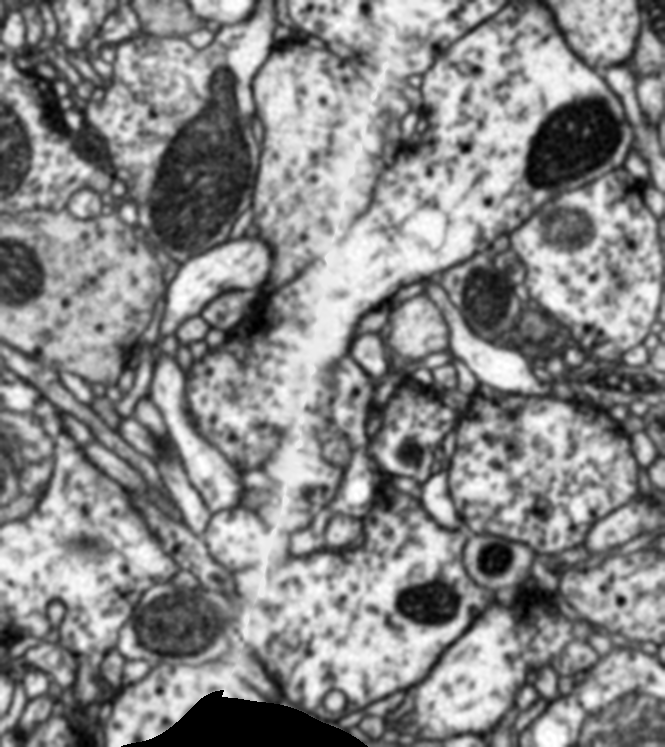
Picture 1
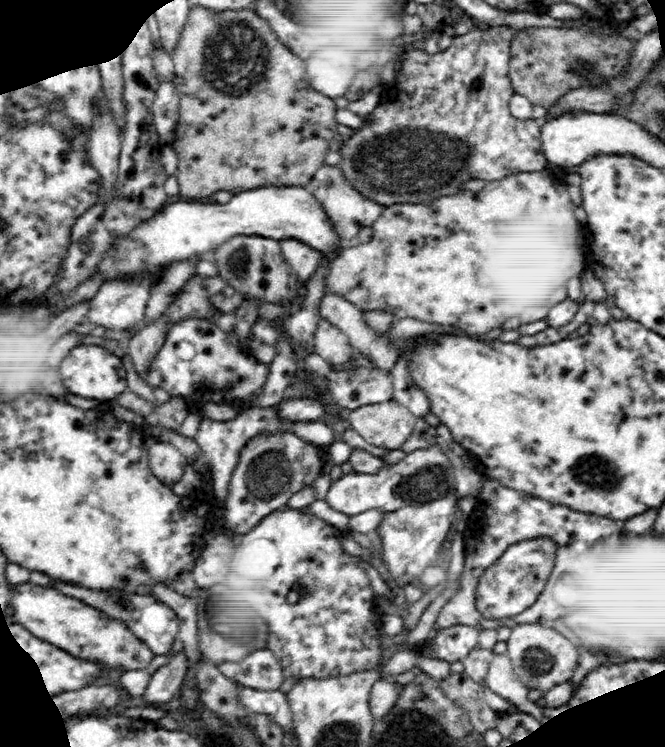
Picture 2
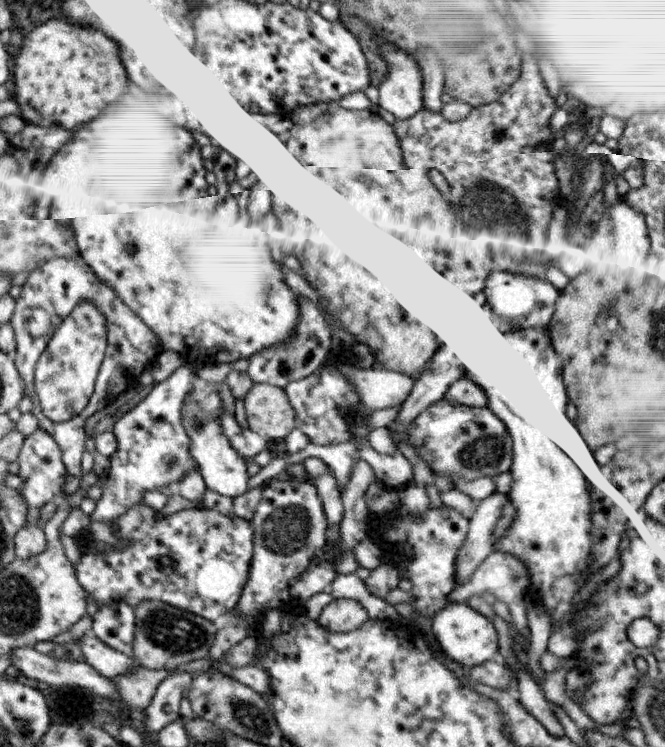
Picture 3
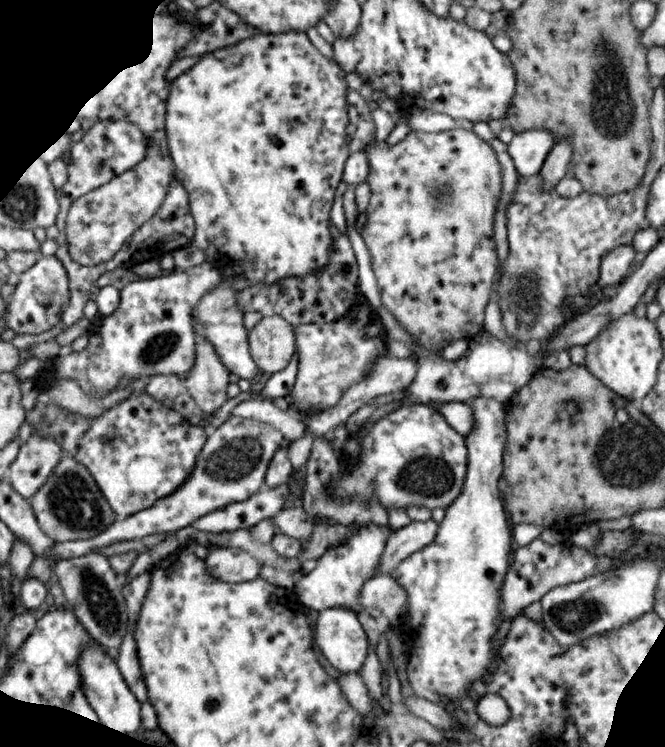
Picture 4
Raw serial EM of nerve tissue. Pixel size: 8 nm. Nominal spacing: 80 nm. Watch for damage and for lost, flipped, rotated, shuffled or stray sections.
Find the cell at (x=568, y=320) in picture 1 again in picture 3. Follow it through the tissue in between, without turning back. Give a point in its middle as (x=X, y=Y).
(x=53, y=291)

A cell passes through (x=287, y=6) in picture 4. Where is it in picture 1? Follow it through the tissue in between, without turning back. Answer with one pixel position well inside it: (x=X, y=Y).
(x=591, y=0)

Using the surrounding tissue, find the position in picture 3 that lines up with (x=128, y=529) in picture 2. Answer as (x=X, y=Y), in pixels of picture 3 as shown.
(x=310, y=676)

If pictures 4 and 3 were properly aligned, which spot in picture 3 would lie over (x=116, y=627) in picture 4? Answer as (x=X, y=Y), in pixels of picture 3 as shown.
(x=262, y=722)

